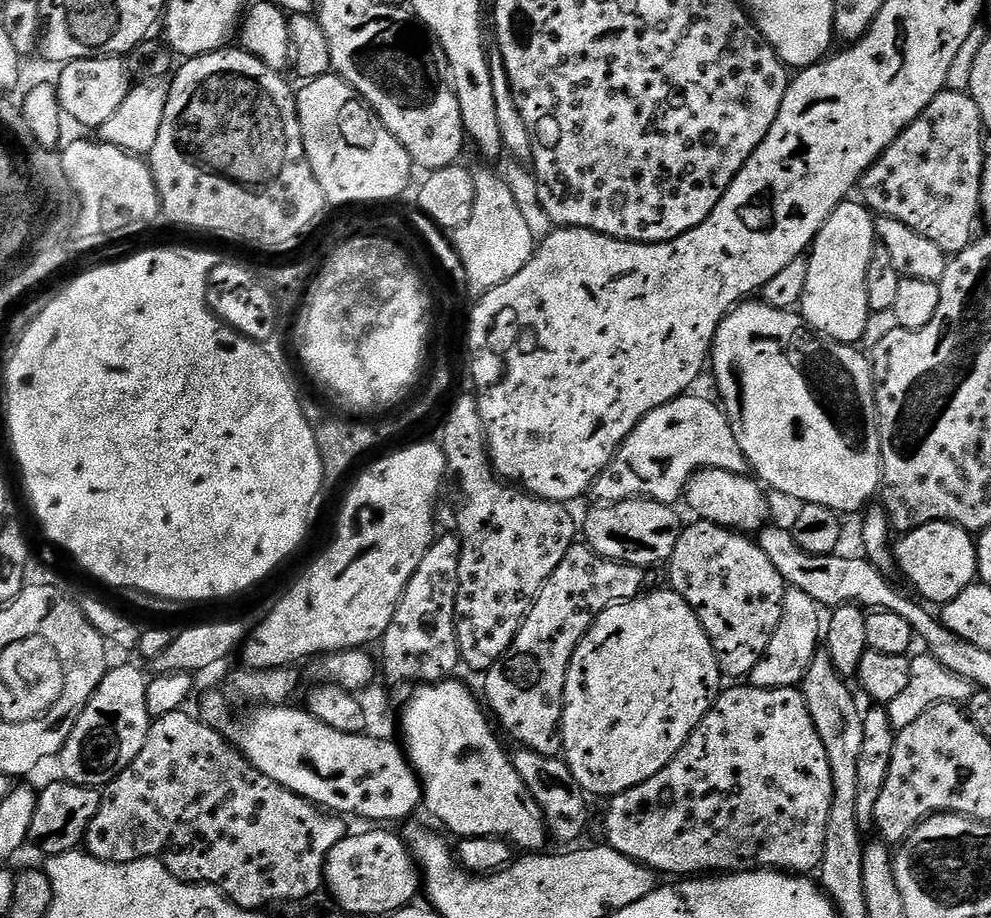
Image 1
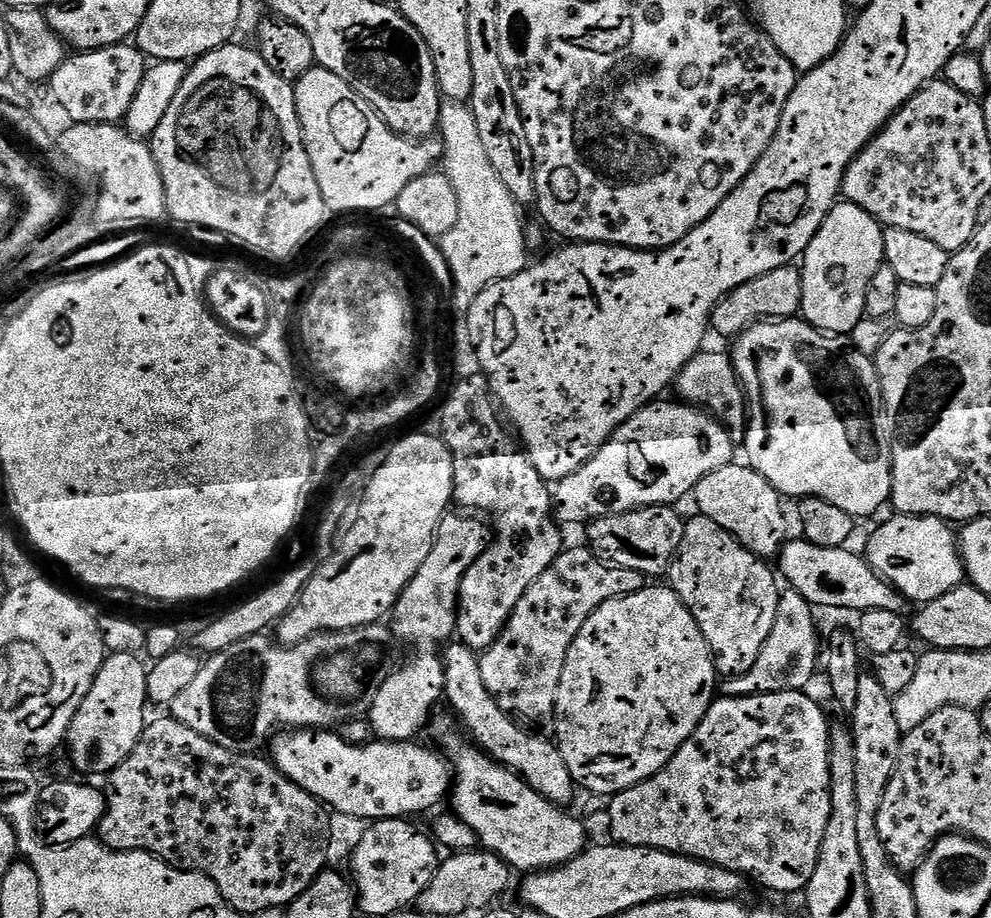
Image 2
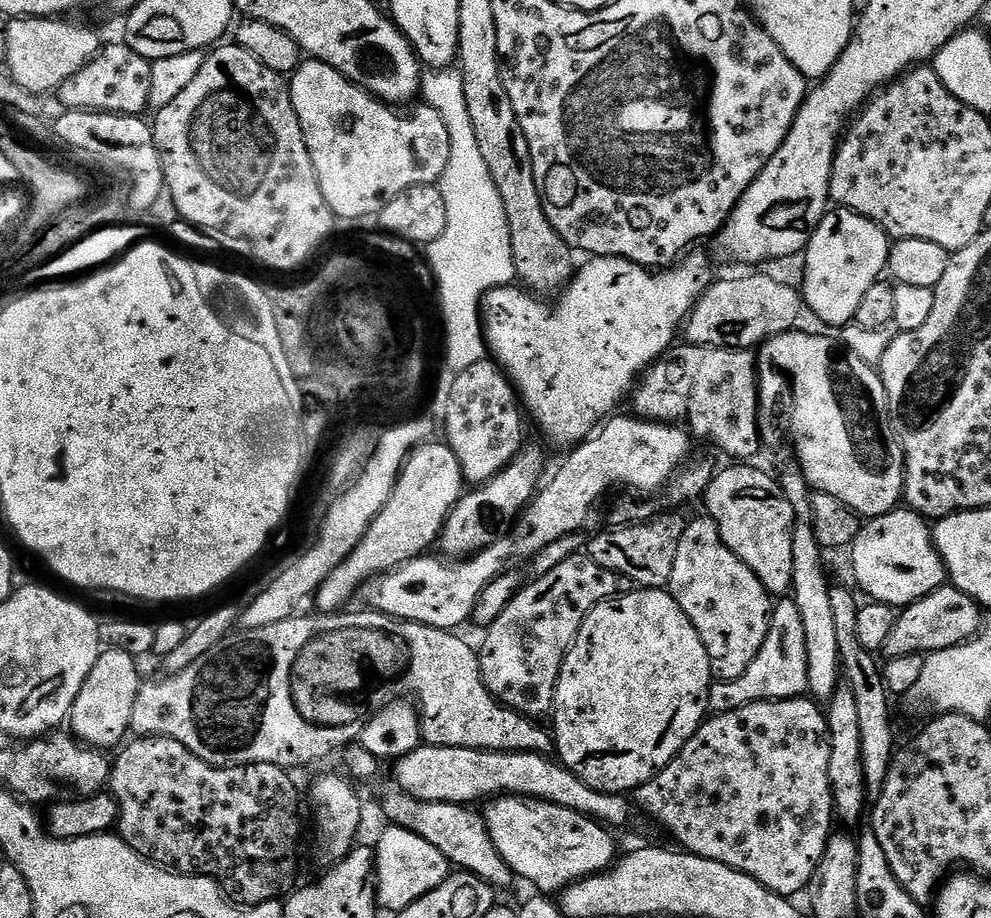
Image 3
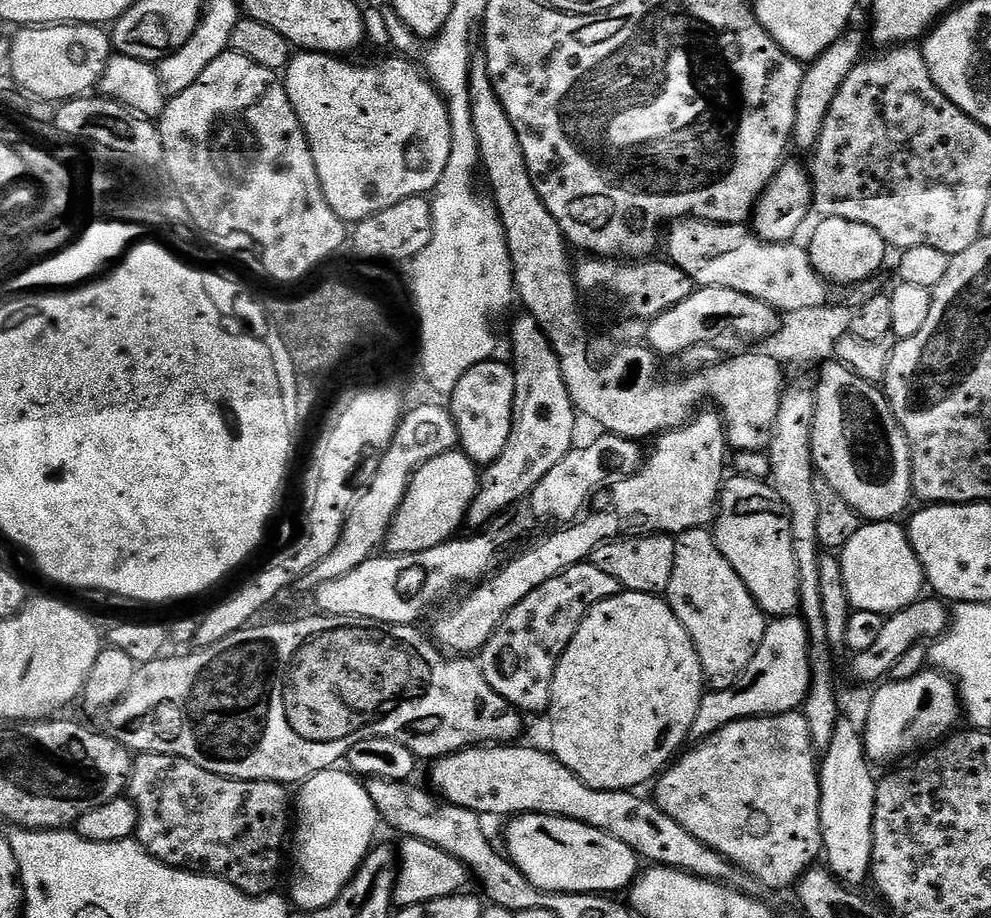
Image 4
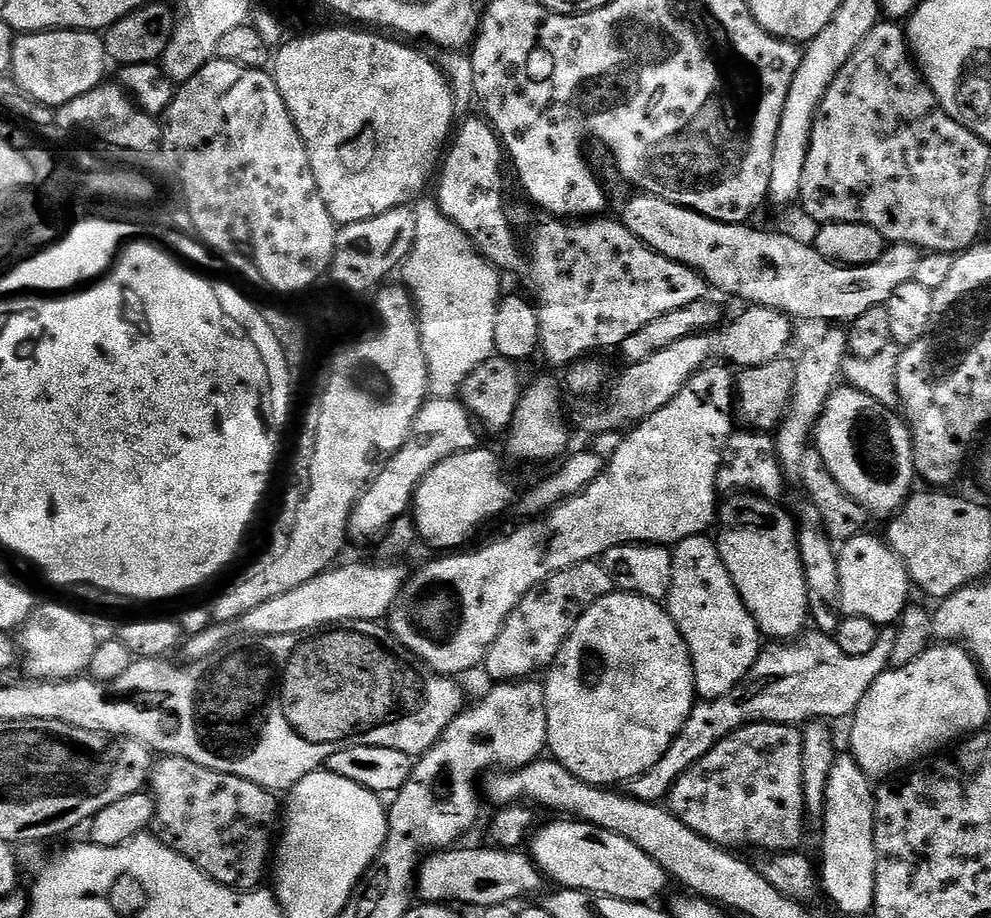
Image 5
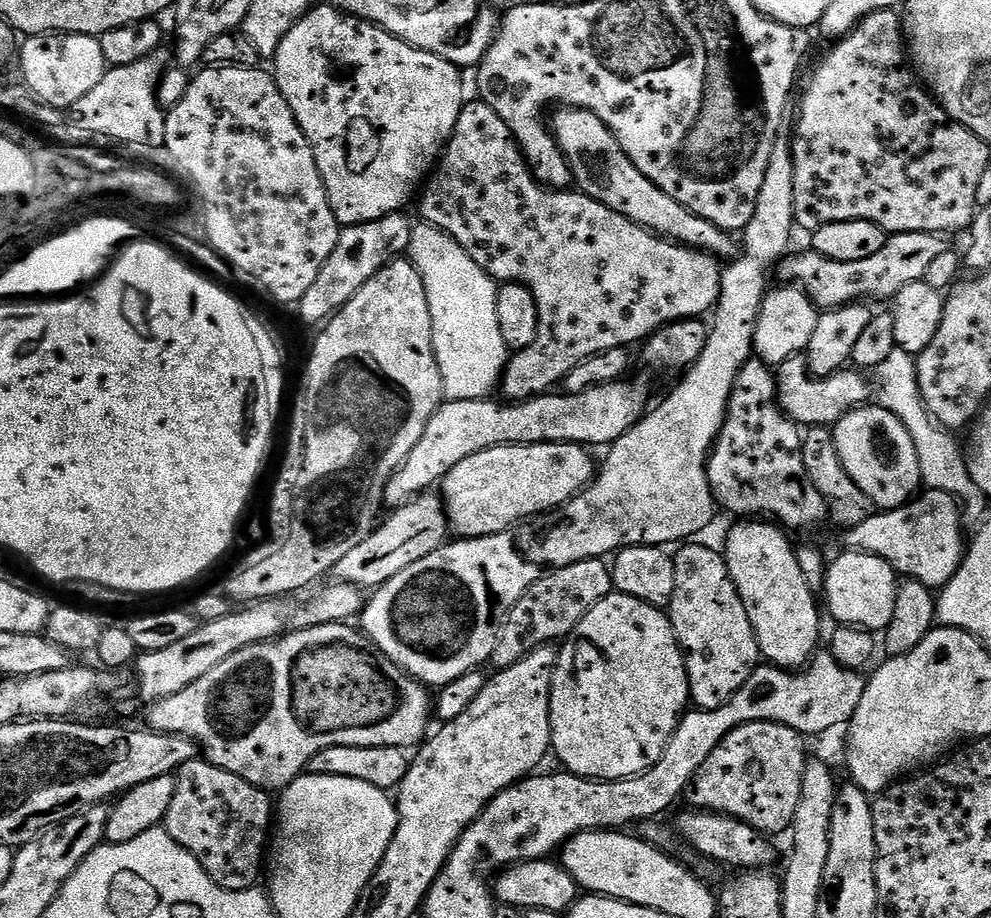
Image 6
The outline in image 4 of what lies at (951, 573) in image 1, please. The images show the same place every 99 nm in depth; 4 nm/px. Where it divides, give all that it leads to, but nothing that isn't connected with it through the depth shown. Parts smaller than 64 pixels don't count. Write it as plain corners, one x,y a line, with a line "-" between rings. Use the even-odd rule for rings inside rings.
873,520
861,523
854,538
850,538
850,542
846,542
846,546
839,549
838,555
842,566
842,578
846,582
846,596
850,598
852,607
857,612
870,610
887,618
921,599
923,592
920,591
925,591
926,581
922,562
918,554
914,554
914,546
908,537
907,527
896,520

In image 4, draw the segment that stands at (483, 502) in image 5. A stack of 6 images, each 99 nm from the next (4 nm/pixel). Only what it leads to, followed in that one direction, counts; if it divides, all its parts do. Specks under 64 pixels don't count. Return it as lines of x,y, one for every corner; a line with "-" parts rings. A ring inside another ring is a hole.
453,450
430,458
412,475
406,498
398,506
398,514
388,531
386,548
389,553
421,552
453,539
465,527
468,511
480,489
480,472
463,451

